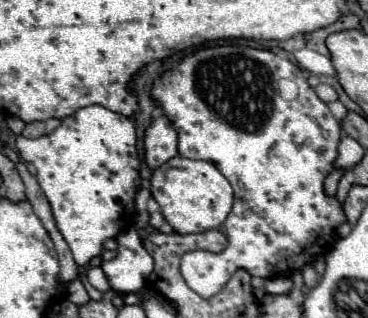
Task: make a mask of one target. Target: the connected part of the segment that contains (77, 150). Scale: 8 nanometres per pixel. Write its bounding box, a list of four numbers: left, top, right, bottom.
[17,104,141,266]

